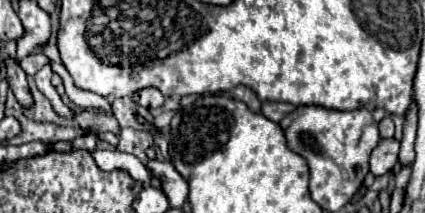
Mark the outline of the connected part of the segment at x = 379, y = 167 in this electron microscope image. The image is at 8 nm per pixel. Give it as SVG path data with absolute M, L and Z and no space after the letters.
M394 138L380 140L380 144L374 148L374 152L370 156L370 172L374 176L388 174L398 160L398 148L400 148L400 142Z

